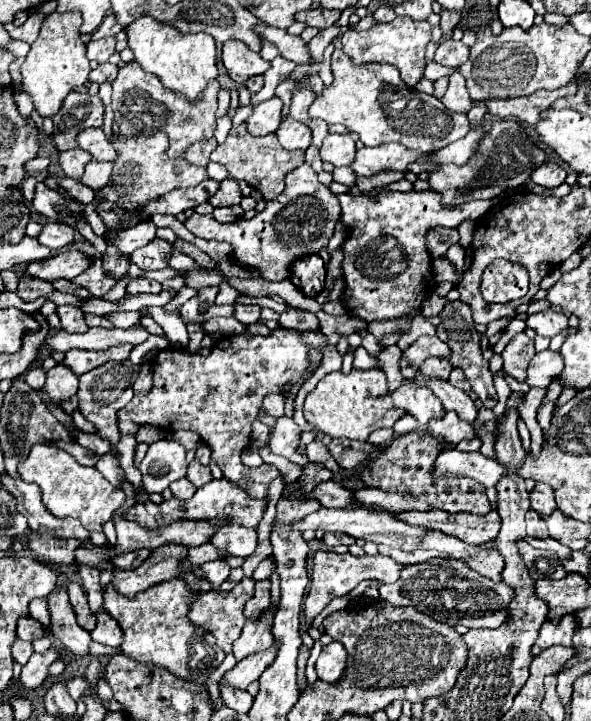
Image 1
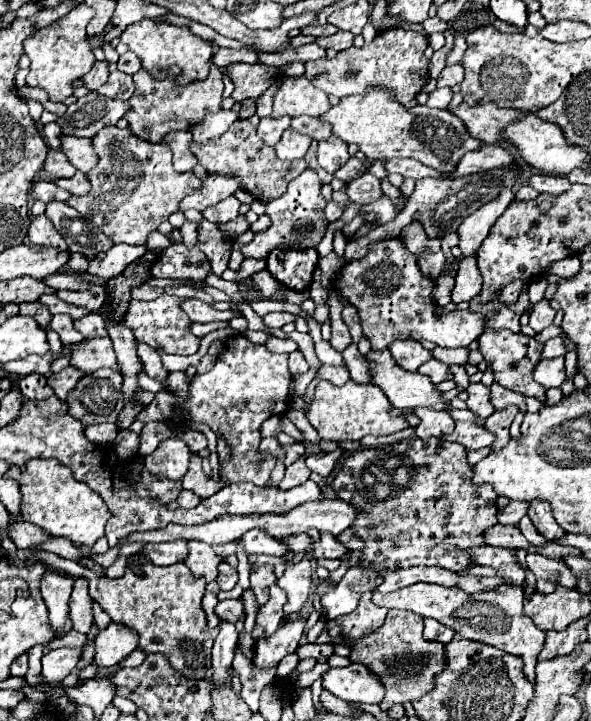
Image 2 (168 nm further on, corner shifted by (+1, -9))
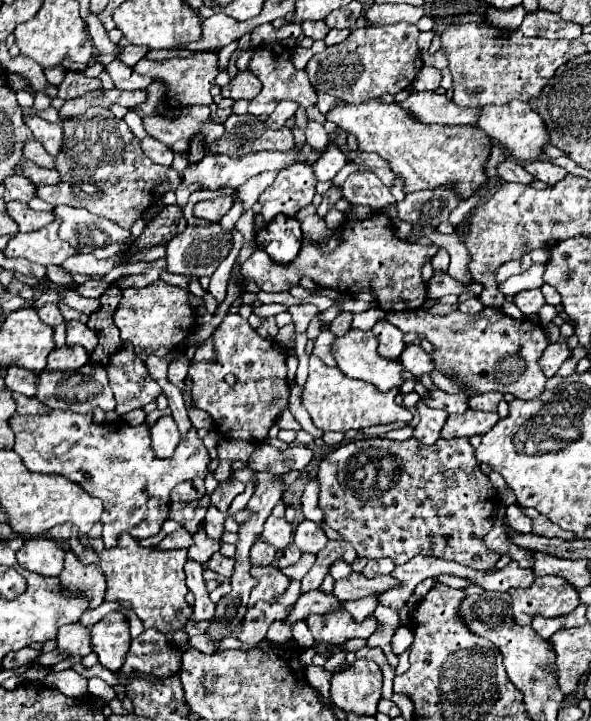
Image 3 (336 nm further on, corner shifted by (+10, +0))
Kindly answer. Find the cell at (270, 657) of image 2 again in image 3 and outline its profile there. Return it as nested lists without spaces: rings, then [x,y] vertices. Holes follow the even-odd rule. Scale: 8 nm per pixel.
[[[308,591],[298,597],[298,601],[292,605],[292,611],[282,621],[286,627],[294,627],[294,623],[306,619],[310,613],[330,613],[340,609],[340,601],[334,595],[324,595],[320,591]]]

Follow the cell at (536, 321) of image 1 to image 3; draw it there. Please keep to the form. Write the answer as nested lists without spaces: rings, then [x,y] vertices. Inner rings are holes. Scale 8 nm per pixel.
[[[530,289],[530,291],[522,291],[514,297],[514,305],[524,313],[524,315],[532,315],[538,313],[540,307],[544,305],[544,295],[540,293],[540,289]]]

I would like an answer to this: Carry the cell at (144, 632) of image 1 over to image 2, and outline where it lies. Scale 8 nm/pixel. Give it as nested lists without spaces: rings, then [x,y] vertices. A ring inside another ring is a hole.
[[[19,550],[15,556],[9,558],[17,566],[25,566],[27,562],[43,562],[69,576],[71,572],[77,572],[77,576],[87,578],[93,600],[101,604],[101,608],[113,618],[113,622],[127,624],[129,628],[137,630],[139,648],[143,652],[165,654],[171,666],[187,678],[203,678],[207,668],[211,666],[211,648],[219,630],[207,626],[207,616],[201,606],[205,594],[205,580],[191,576],[189,568],[183,562],[171,566],[155,566],[153,562],[143,560],[139,574],[135,574],[135,570],[127,566],[121,578],[111,580],[81,566],[79,562],[65,560],[47,552],[33,554],[29,550]]]

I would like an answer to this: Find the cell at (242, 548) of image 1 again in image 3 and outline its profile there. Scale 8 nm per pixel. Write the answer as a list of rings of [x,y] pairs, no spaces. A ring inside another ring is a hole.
[[[270,515],[266,519],[264,531],[258,535],[258,539],[272,545],[274,549],[284,549],[292,543],[292,531],[294,531],[294,525],[290,525],[286,519],[278,519],[278,517]]]

